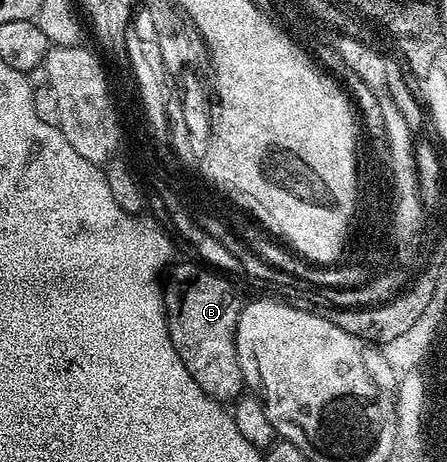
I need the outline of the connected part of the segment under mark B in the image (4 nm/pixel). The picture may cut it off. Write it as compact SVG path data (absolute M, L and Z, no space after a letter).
M200 264L175 265L169 285L167 281L163 289L171 343L175 351L179 351L179 359L183 359L183 367L187 367L191 379L199 383L206 395L215 401L232 403L246 388L237 358L237 320L242 302L237 301L237 293L228 276Z

